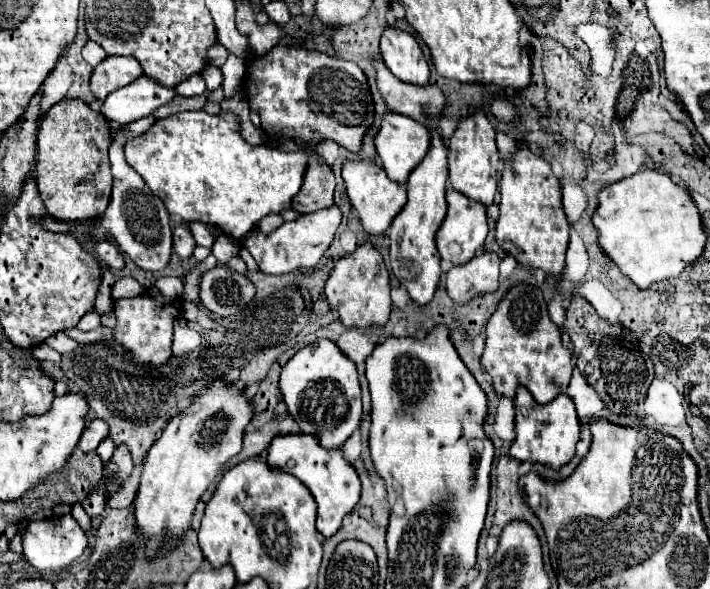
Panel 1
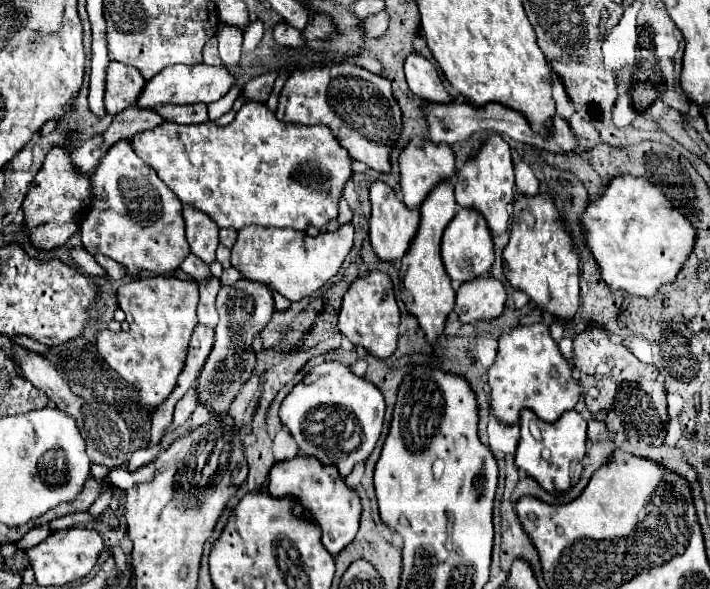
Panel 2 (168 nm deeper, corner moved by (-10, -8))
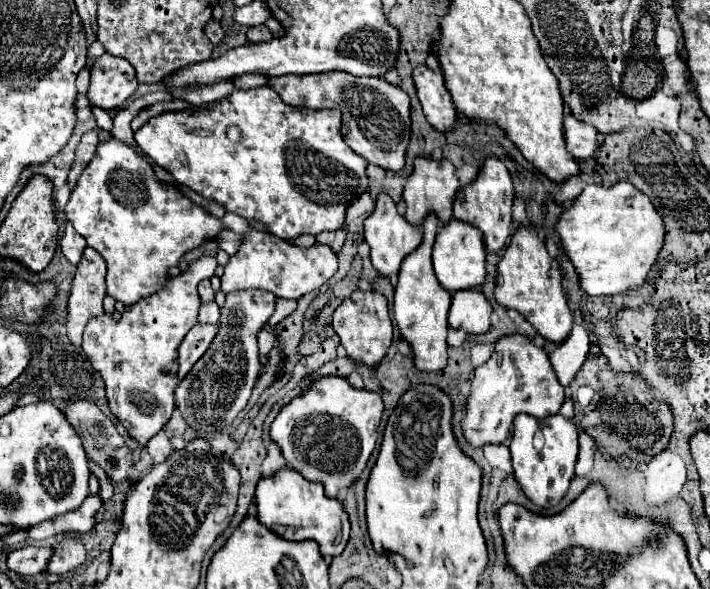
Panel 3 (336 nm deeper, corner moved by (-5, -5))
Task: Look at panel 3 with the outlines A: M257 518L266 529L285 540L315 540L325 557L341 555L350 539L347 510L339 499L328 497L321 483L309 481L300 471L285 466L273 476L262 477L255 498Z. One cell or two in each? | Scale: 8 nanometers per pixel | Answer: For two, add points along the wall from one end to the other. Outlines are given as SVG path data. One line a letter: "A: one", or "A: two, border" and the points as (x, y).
A: one

